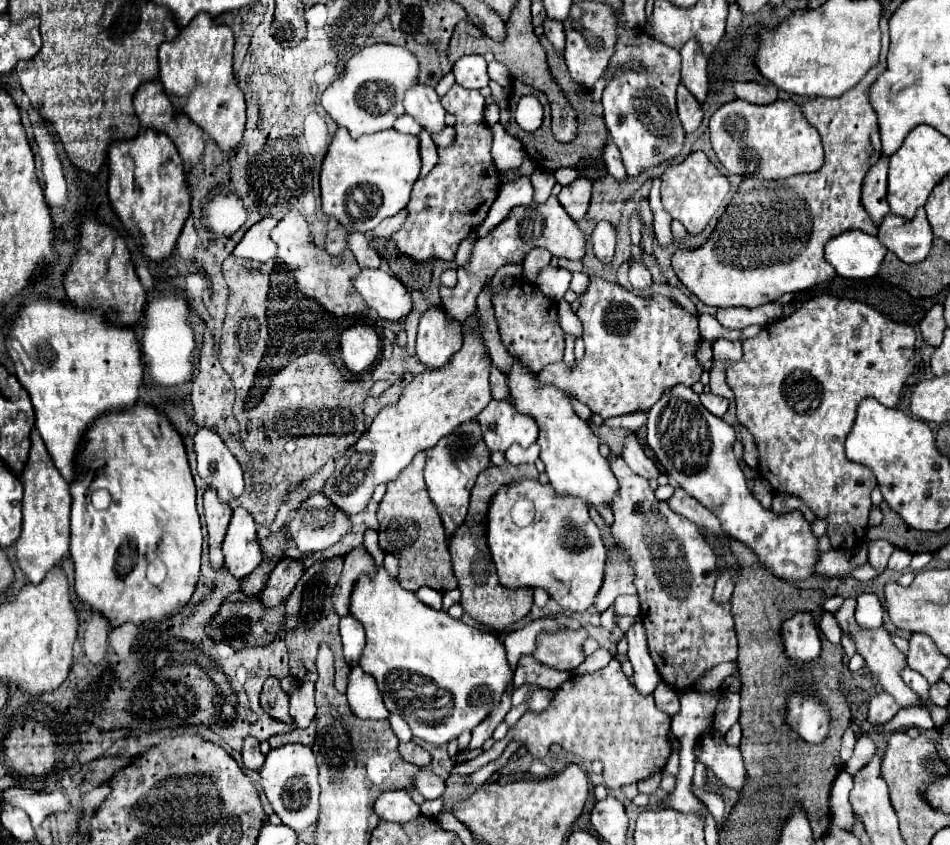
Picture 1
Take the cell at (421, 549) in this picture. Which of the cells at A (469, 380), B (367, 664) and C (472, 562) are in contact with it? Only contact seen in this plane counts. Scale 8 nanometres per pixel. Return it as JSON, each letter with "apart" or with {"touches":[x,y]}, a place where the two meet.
{"A":{"touches":[406,466]},"B":{"touches":[403,587]},"C":{"touches":[452,564]}}

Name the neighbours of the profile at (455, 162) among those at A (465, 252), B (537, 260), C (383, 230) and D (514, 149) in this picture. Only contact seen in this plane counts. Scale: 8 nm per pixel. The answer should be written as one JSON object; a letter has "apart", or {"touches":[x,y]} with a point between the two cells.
{"A":{"touches":[459,244]},"B":"apart","C":{"touches":[401,223]},"D":{"touches":[490,149]}}

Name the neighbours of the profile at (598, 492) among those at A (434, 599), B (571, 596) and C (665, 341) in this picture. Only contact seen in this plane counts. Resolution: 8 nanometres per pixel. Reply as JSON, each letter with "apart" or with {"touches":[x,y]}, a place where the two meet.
{"A":"apart","B":{"touches":[569,493]},"C":{"touches":[552,383]}}

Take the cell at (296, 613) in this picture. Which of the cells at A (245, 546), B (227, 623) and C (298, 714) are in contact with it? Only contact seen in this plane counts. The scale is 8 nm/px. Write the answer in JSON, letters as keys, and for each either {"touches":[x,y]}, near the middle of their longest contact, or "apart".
{"A":"apart","B":{"touches":[284,616]},"C":{"touches":[307,682]}}

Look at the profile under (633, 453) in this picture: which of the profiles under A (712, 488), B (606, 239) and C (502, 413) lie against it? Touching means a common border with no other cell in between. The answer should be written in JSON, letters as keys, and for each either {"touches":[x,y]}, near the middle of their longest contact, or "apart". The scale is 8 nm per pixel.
{"A":{"touches":[657,463]},"B":"apart","C":"apart"}

